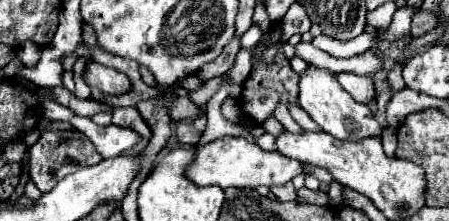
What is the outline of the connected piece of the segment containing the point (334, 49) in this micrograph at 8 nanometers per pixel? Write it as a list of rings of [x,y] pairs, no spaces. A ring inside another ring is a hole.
[[[366,30],[362,32],[358,38],[352,38],[352,40],[346,40],[346,42],[338,42],[336,38],[326,38],[324,34],[316,36],[312,40],[312,44],[324,52],[328,52],[330,56],[334,58],[352,58],[356,54],[362,54],[366,52],[370,46],[372,46],[372,40],[374,40],[376,32],[372,30]]]

